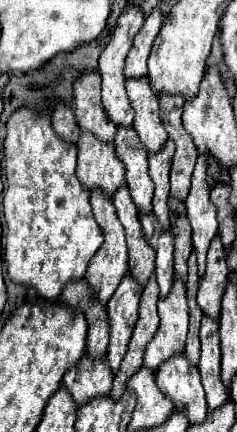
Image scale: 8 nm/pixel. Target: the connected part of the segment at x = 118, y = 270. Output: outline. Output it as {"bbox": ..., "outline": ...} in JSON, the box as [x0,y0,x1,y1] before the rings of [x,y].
{"bbox":[85,195,127,305],"outline":[[[91,195],[91,207],[93,207],[95,221],[99,223],[99,227],[105,235],[105,241],[99,247],[99,253],[95,253],[95,259],[91,259],[89,269],[85,273],[85,281],[93,289],[95,299],[105,305],[113,297],[113,293],[119,287],[119,283],[123,281],[123,277],[127,275],[127,245],[125,245],[125,239],[123,239],[123,227],[119,223],[119,219],[115,219],[113,201],[103,199],[103,195]]]}

